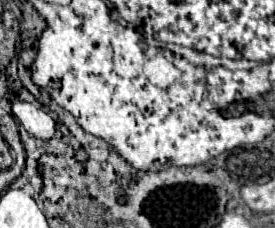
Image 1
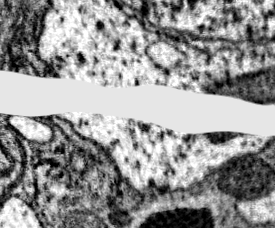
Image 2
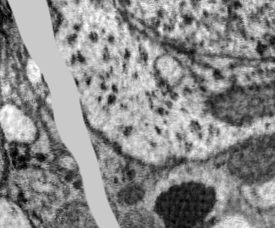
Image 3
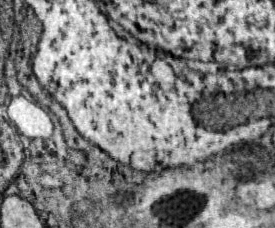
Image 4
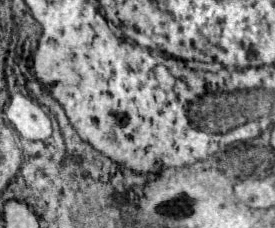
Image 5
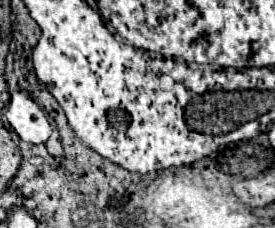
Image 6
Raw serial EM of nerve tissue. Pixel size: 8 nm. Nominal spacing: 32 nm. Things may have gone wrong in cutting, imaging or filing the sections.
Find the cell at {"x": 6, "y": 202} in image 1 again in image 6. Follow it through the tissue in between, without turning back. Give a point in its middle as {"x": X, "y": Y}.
{"x": 23, "y": 225}

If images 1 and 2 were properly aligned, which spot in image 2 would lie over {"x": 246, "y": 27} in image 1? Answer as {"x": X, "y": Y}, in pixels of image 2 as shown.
{"x": 250, "y": 3}

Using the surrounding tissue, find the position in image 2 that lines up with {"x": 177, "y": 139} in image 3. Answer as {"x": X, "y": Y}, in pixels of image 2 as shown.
{"x": 159, "y": 165}

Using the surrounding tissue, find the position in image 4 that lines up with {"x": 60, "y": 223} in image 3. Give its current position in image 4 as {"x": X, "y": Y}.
{"x": 70, "y": 219}

